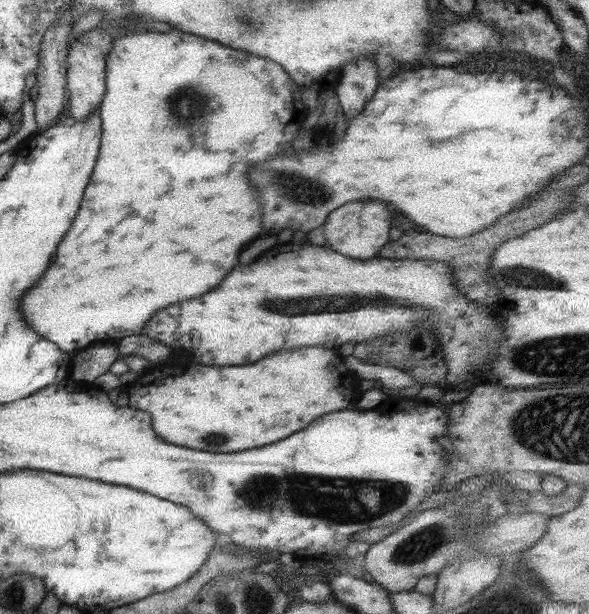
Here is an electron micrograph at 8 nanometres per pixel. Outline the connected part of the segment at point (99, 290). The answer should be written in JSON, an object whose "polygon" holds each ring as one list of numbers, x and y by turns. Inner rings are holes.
{"polygon":[[138,29,135,32,113,35,113,46,106,56,105,63,105,92,97,109,101,123,99,155,85,187,78,215,70,225,70,231,60,241,52,265,44,271,44,279,40,279,22,297,20,311,21,314,24,313,23,320,26,320,38,335,44,335,44,339,55,343,64,353,73,354,92,345,97,339,120,339,140,334,154,311,212,291,226,277,224,273,230,273,236,267,240,251,262,233,260,201,258,193,248,183,248,167,256,167,256,163,268,161,286,149,284,143,272,143,272,137,280,137,274,141,288,141,284,139,284,129,296,117,296,99,300,95,300,89,284,69,270,59,260,59,250,53,230,49,228,46,218,45,194,35,175,32,165,34]]}

